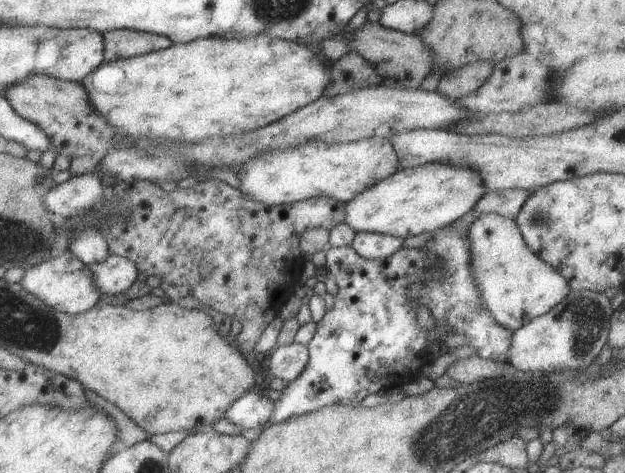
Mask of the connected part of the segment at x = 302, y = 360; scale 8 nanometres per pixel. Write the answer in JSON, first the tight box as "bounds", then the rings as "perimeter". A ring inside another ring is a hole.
{"bounds":[267,342,308,382],"perimeter":[[[295,342],[274,348],[269,354],[271,357],[267,357],[268,371],[273,378],[279,378],[285,382],[291,382],[298,377],[308,359],[306,346]]]}

